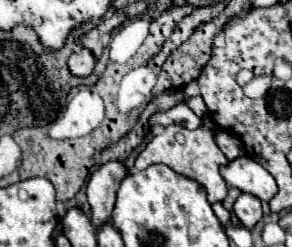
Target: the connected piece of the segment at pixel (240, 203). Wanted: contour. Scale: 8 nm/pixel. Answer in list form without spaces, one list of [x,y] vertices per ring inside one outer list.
[[[241,193],[239,199],[235,201],[233,213],[237,215],[237,219],[251,229],[255,223],[259,223],[263,219],[263,211],[261,211],[261,199],[257,199],[251,193]]]

